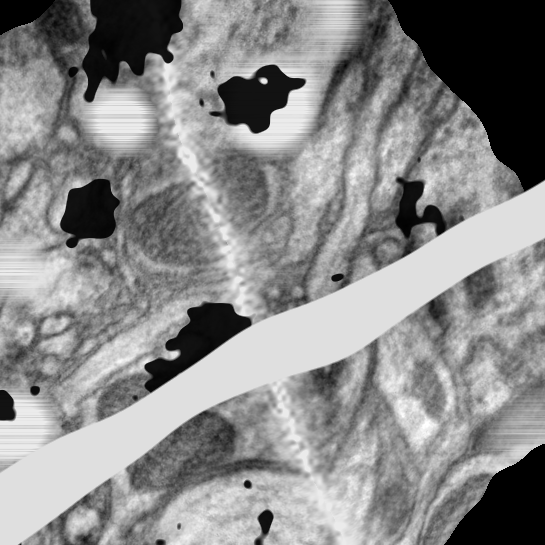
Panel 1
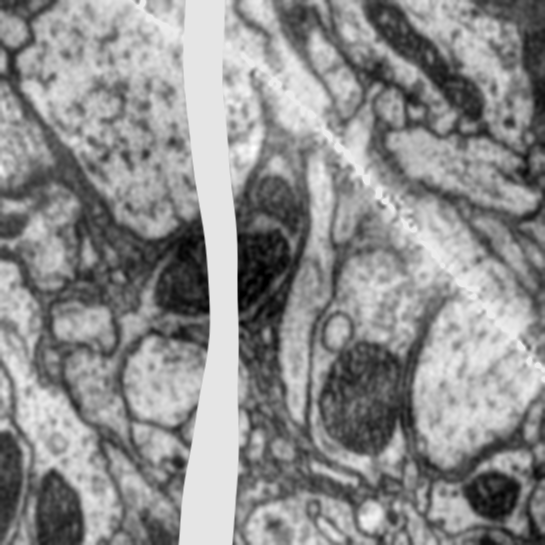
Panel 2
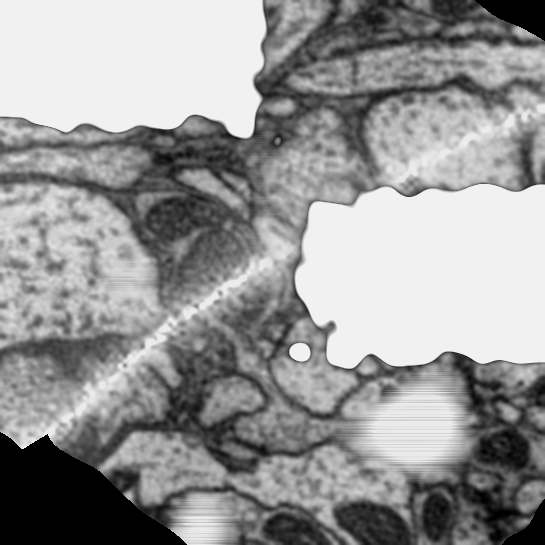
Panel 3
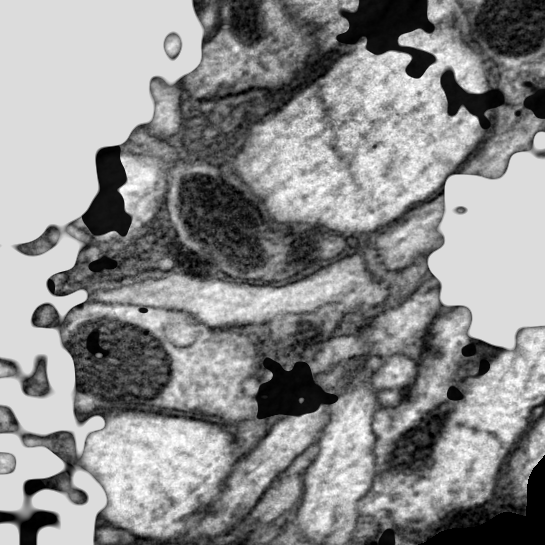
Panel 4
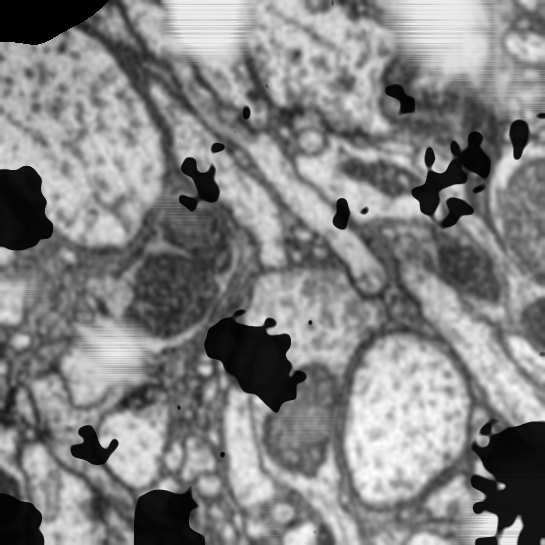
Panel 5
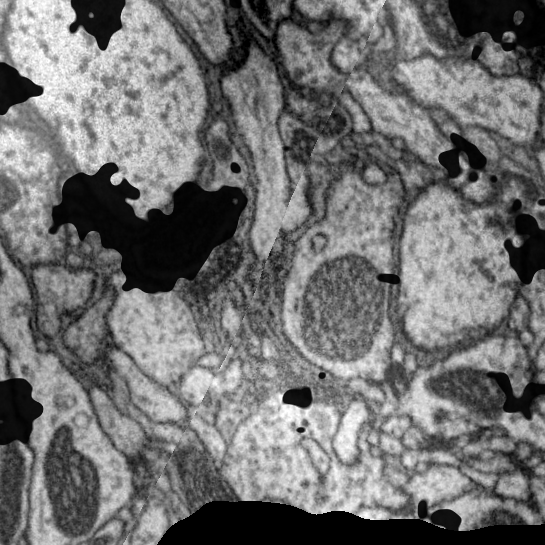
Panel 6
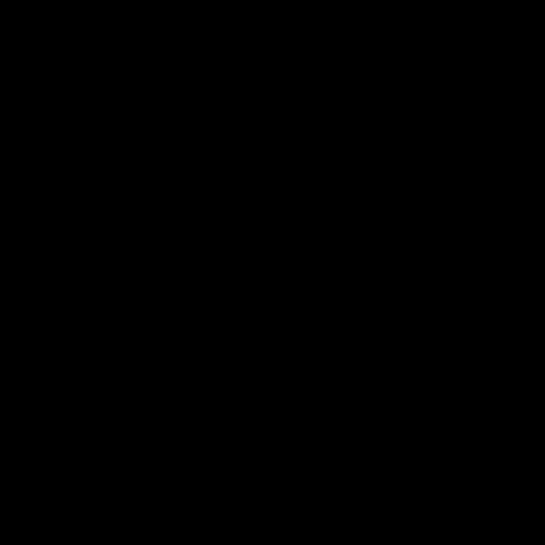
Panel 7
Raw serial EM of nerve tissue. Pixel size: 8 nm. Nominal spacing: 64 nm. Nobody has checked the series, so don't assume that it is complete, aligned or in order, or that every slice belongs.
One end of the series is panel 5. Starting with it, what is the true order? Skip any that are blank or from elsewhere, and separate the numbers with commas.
5, 1, 3, 2, 4, 6

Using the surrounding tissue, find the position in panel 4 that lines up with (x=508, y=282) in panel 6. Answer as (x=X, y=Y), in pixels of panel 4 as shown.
(x=149, y=527)

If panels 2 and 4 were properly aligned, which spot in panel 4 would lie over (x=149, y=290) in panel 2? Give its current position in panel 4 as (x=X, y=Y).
(x=198, y=167)

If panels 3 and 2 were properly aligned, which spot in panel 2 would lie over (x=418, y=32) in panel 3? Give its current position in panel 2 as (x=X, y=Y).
(x=540, y=292)

